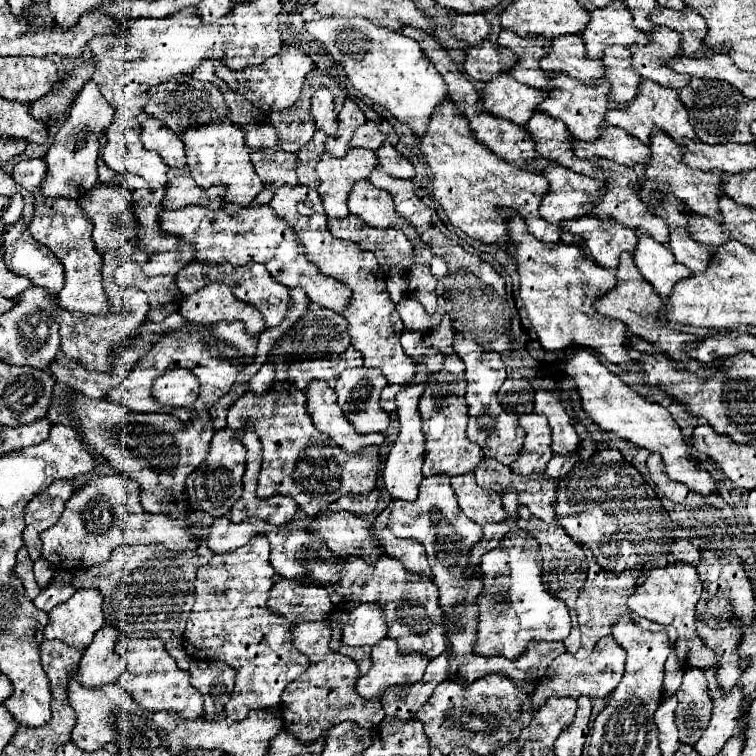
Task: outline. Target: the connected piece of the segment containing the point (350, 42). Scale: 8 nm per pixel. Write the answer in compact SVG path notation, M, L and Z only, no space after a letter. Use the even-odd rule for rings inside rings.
M320 18L308 22L306 30L318 40L342 66L346 78L372 102L384 106L394 118L406 124L414 136L422 138L428 132L428 122L434 110L448 100L448 84L432 66L420 44L400 32L374 26L366 18Z

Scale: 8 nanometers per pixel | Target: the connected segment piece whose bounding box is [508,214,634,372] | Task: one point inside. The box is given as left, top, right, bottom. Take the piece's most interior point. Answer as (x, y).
(558, 285)

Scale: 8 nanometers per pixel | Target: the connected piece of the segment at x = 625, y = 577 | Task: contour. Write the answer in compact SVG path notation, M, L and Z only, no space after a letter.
M588 554L588 580L576 600L576 612L578 612L578 624L582 630L582 646L578 648L578 652L574 654L578 660L584 660L596 646L596 642L602 636L610 634L610 626L614 622L614 616L618 614L630 614L628 610L628 598L642 586L642 576L636 576L632 570L624 570L620 574L616 572L608 572L604 568L600 568L600 564Z

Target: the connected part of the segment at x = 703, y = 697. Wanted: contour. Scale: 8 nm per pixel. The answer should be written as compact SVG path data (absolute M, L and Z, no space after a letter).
M686 670L676 696L676 726L680 742L694 746L700 740L712 716L712 696L708 690L708 682L704 678L704 670Z

